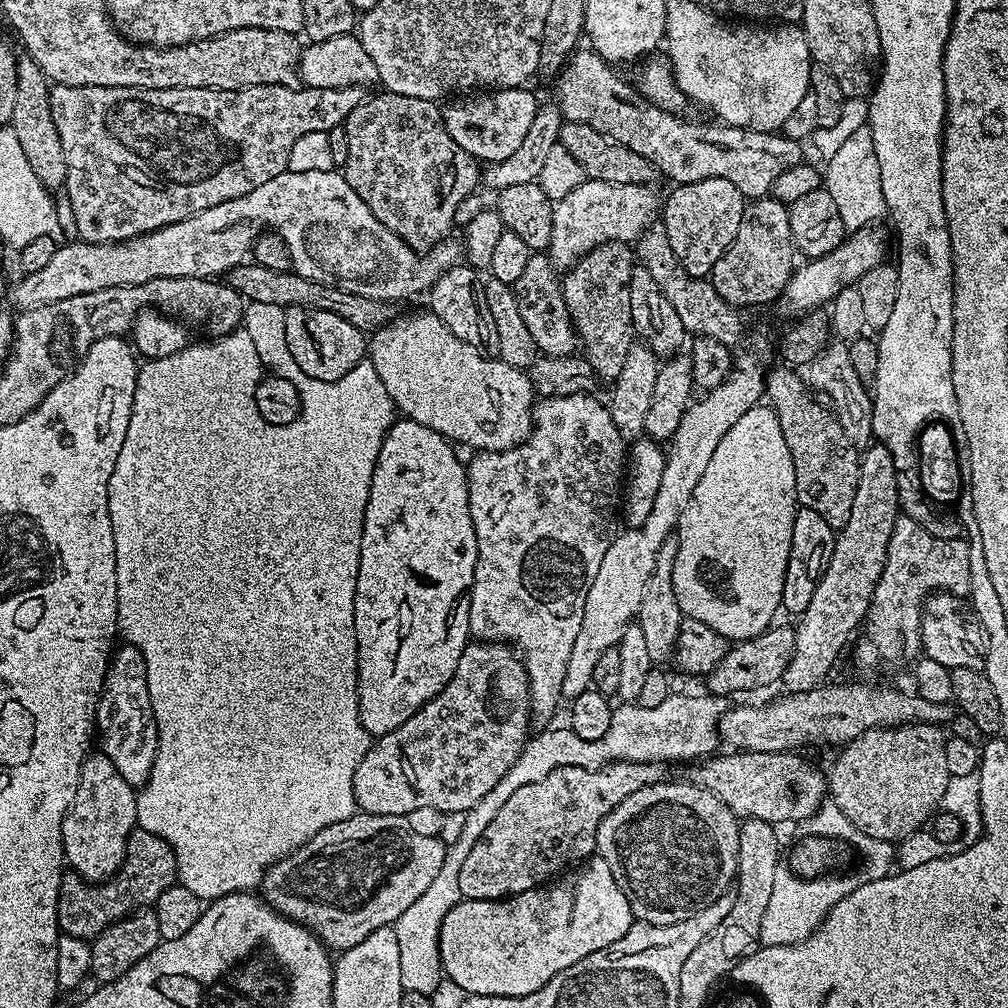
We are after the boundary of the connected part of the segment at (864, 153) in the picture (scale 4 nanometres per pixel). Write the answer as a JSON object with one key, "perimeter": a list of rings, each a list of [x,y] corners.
{"perimeter":[[[867,125],[854,130],[834,157],[826,162],[823,181],[825,191],[837,203],[845,231],[853,232],[869,227],[887,215],[878,156],[874,151],[872,132]]]}

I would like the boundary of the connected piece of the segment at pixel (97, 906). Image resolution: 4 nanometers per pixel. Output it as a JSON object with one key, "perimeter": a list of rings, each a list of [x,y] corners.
{"perimeter":[[[137,826],[128,835],[124,861],[115,876],[107,881],[105,888],[108,889],[105,890],[104,896],[100,896],[99,890],[96,889],[99,887],[83,880],[71,870],[61,875],[56,921],[63,935],[91,942],[115,920],[123,920],[130,910],[155,905],[158,894],[162,894],[162,890],[174,883],[177,883],[174,850],[165,840],[150,834],[150,830]]]}

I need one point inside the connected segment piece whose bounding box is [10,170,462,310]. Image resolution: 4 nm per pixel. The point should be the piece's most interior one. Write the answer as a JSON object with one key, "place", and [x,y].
{"place":[333,237]}

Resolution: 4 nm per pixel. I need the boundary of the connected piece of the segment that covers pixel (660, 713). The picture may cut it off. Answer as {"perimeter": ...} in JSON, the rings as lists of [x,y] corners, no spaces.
{"perimeter":[[[673,694],[653,708],[642,708],[635,702],[624,702],[613,707],[610,718],[610,730],[597,740],[583,740],[574,734],[571,727],[556,728],[548,726],[531,737],[524,745],[522,754],[498,778],[498,782],[490,789],[490,794],[482,798],[469,810],[463,813],[460,833],[453,844],[449,843],[444,850],[442,868],[434,877],[434,882],[423,891],[418,902],[402,914],[395,922],[396,937],[398,938],[398,959],[402,962],[402,986],[406,992],[432,995],[442,979],[440,966],[440,931],[446,914],[462,897],[458,890],[458,873],[462,870],[462,862],[466,862],[466,854],[474,850],[474,842],[482,838],[486,826],[494,822],[494,814],[502,810],[506,798],[516,793],[522,786],[530,786],[532,782],[542,782],[546,774],[558,770],[562,766],[578,766],[586,770],[604,768],[617,760],[633,760],[639,764],[665,762],[664,760],[688,760],[696,762],[708,758],[717,751],[718,729],[720,718],[726,713],[728,704],[725,699],[711,694],[704,696],[679,696]]]}

